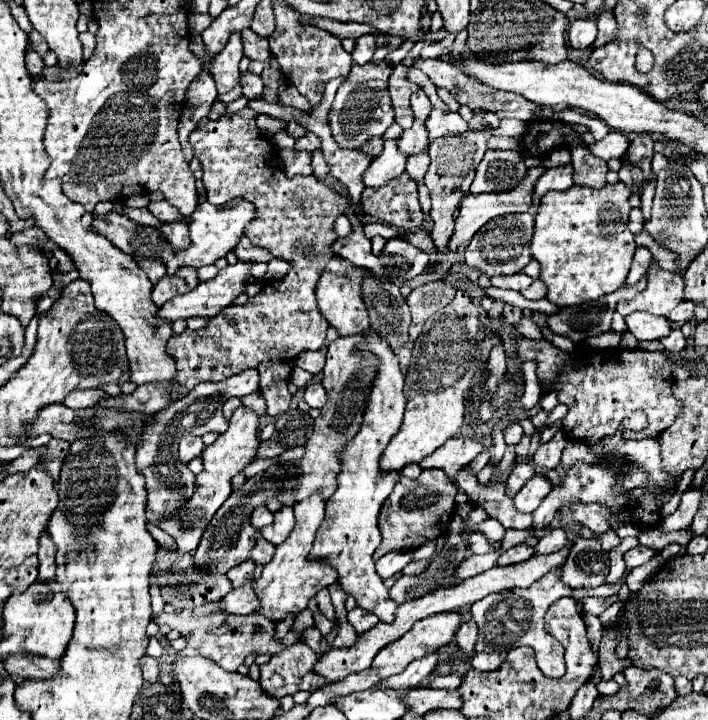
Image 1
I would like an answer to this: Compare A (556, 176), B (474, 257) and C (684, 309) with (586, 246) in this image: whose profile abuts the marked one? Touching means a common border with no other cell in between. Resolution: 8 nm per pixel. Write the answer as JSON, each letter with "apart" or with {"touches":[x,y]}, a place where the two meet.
{"A":{"touches":[548,192]},"B":{"touches":[531,237]},"C":"apart"}

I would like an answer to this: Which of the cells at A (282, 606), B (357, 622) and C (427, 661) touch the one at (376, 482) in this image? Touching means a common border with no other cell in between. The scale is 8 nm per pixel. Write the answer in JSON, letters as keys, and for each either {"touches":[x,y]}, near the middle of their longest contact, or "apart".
{"A":{"touches":[312,546]},"B":{"touches":[369,612]},"C":"apart"}

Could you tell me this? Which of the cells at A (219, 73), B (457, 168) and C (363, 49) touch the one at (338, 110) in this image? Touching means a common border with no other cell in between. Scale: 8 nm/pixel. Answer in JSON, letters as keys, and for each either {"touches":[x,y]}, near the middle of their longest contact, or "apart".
{"A":"apart","B":"apart","C":{"touches":[361,64]}}

